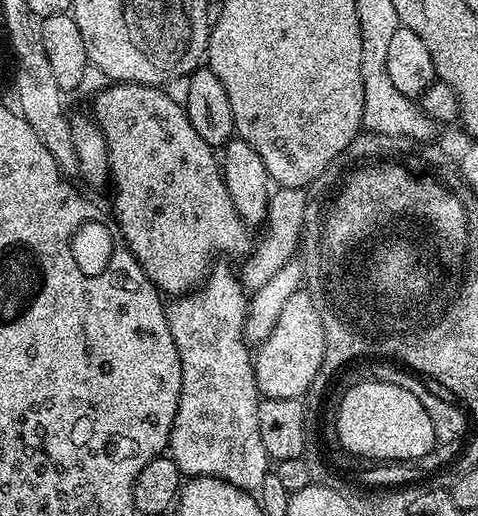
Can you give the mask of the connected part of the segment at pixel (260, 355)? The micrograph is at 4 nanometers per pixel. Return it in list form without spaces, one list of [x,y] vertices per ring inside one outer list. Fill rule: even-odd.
[[[307,289],[296,290],[290,300],[282,304],[282,312],[278,312],[278,320],[270,336],[266,336],[266,340],[259,343],[255,351],[256,379],[261,395],[265,399],[273,400],[303,399],[304,395],[313,389],[319,366],[323,364],[325,348],[326,336],[317,302]]]

